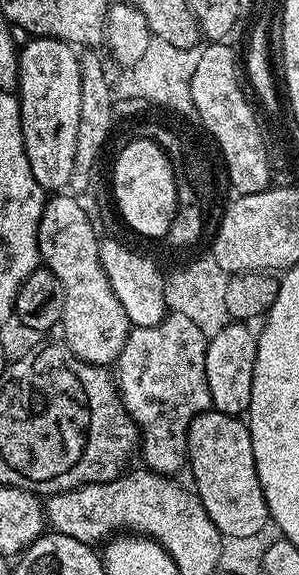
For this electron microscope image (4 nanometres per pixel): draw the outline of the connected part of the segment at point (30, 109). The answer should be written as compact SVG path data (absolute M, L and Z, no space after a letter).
M32 37L23 42L20 54L20 79L18 82L18 96L20 98L20 114L22 115L22 139L26 147L26 159L30 159L30 171L34 171L34 179L46 191L64 191L72 184L74 171L74 143L78 143L78 110L82 104L82 79L80 78L80 58L77 50L66 41L59 41L57 37Z

